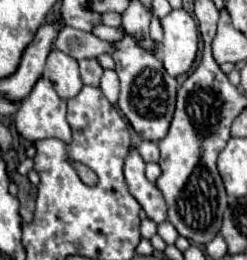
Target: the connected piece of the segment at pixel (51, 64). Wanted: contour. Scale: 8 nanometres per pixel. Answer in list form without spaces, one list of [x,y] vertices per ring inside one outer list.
[[[54,49],[48,55],[44,75],[48,75],[56,93],[62,99],[70,99],[70,97],[78,95],[78,91],[82,89],[82,79],[80,79],[76,59],[72,59],[70,55],[66,55],[58,49]]]

